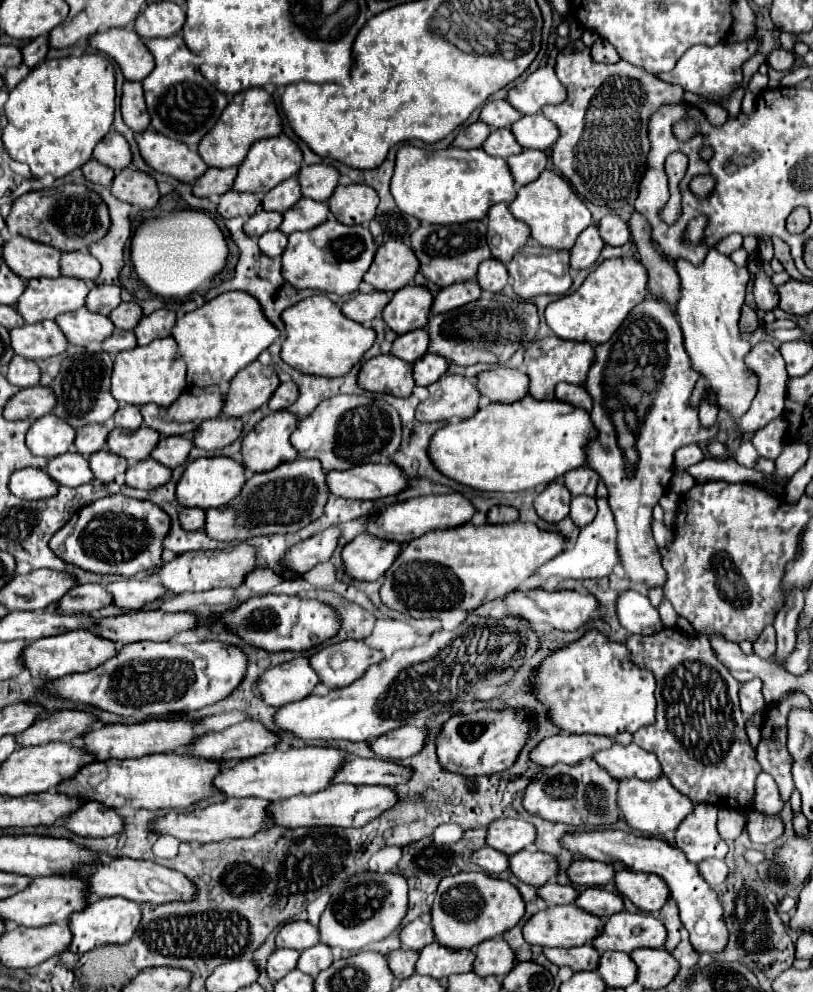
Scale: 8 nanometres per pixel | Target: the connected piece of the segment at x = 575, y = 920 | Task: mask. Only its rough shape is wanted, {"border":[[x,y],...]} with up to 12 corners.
{"border":[[575,904],[547,906],[523,928],[529,944],[573,948],[595,940],[603,918]]}

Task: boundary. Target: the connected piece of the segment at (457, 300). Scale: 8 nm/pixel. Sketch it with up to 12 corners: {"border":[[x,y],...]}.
{"border":[[475,280],[451,284],[437,292],[431,312],[449,312],[477,300]]}

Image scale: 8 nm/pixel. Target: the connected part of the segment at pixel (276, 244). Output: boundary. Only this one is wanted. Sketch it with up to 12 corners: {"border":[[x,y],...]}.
{"border":[[281,230],[259,238],[263,254],[277,258],[287,248],[287,236]]}

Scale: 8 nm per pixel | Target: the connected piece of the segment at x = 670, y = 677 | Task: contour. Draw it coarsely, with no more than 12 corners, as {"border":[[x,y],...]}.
{"border":[[629,636],[657,680],[657,720],[633,734],[671,784],[747,814],[761,766],[739,682],[705,636]]}

